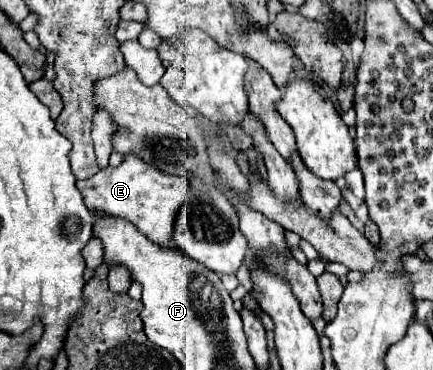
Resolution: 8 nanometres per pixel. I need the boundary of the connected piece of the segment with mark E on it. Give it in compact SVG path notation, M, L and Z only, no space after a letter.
M126 156L118 168L106 168L96 172L88 180L78 180L78 190L84 196L86 208L98 216L124 218L132 222L148 240L162 248L172 248L172 236L176 226L176 216L186 200L188 180L182 176L164 174L150 164L144 164L136 156Z

